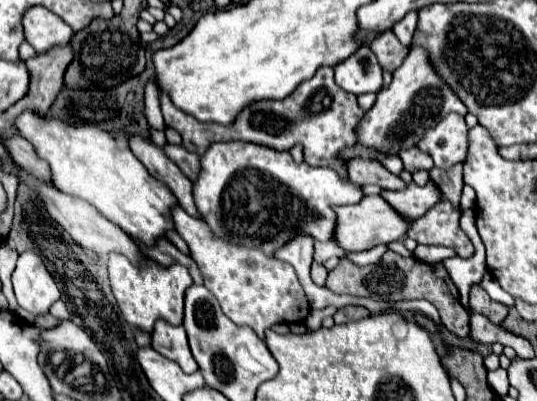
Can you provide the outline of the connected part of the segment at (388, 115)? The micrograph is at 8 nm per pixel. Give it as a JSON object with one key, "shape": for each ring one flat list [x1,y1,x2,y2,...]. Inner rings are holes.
{"shape":[[415,47,409,51,401,67,393,71,391,85,377,93,375,105,363,115,361,125,357,125,357,143,365,149,375,149,381,155,399,155,401,149,417,147,417,141,425,131,449,113,467,115,467,107,429,65,425,49]]}

